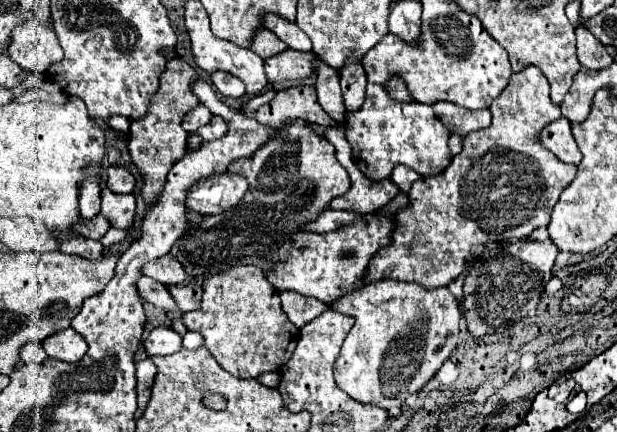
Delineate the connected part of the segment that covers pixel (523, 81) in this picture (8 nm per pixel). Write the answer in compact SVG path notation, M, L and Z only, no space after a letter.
M525 66L521 72L511 76L507 88L491 102L489 112L493 116L491 124L465 136L463 150L453 156L449 168L443 174L421 178L413 184L409 190L413 206L409 206L409 210L401 210L401 214L395 218L399 226L393 232L393 242L383 246L369 260L367 272L363 276L365 284L393 278L419 284L427 290L445 286L461 274L473 244L487 244L489 240L503 238L527 238L535 228L549 224L551 210L557 204L561 190L577 176L577 166L561 162L535 138L543 126L561 118L561 108L549 98L547 78L541 74L541 70L537 70L537 66Z

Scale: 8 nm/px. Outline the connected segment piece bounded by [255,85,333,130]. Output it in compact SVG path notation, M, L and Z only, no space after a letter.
M300 85L280 90L269 104L261 106L255 114L257 122L275 130L287 130L291 122L299 118L323 126L333 122L318 103L313 86Z

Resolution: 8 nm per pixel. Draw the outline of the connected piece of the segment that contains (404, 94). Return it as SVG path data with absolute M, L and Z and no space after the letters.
M393 74L383 88L385 88L385 92L387 92L393 100L397 100L397 102L413 102L413 100L409 98L411 94L409 94L409 90L405 88L403 78L399 78L397 74Z

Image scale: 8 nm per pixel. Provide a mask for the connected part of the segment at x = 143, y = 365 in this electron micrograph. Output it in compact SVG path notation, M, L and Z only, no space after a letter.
M139 360L137 362L137 394L139 394L139 410L137 416L141 416L141 410L145 408L145 402L149 400L149 386L153 384L157 368L153 368L153 362Z

